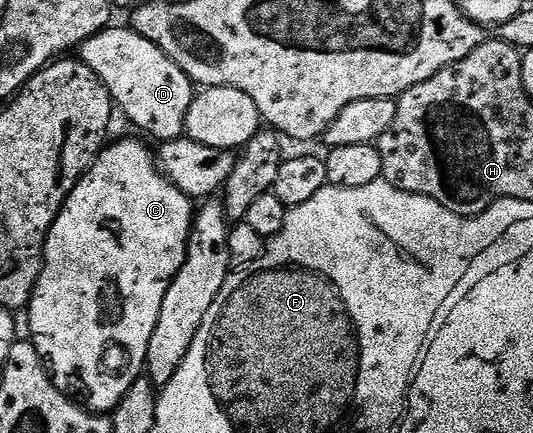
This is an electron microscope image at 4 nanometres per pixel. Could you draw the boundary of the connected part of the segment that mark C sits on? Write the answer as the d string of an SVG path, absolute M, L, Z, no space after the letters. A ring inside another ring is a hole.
M125 140L105 145L96 158L96 163L88 169L78 180L78 184L70 192L70 196L62 204L54 224L50 228L48 238L44 241L44 256L40 268L40 275L32 298L28 302L26 312L30 316L31 342L36 345L37 352L50 367L51 373L57 379L80 377L84 390L88 393L86 406L89 411L101 416L115 410L116 405L130 392L130 388L145 373L150 348L150 336L154 336L154 328L158 324L158 312L162 312L162 300L166 300L166 292L174 280L174 276L182 268L188 251L188 237L192 234L192 220L194 217L193 199L186 197L182 191L173 186L163 174L157 159L140 142Z

